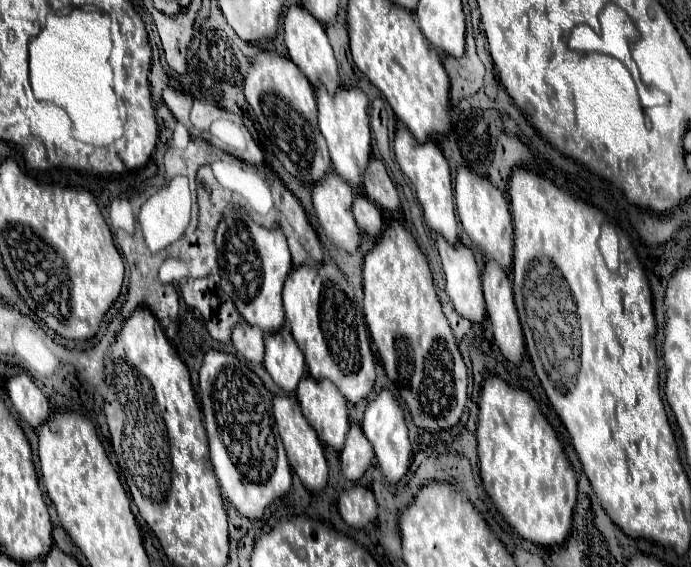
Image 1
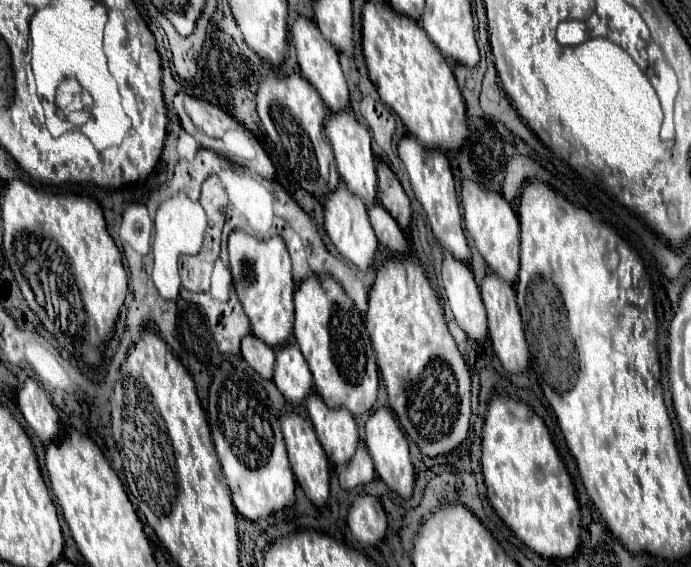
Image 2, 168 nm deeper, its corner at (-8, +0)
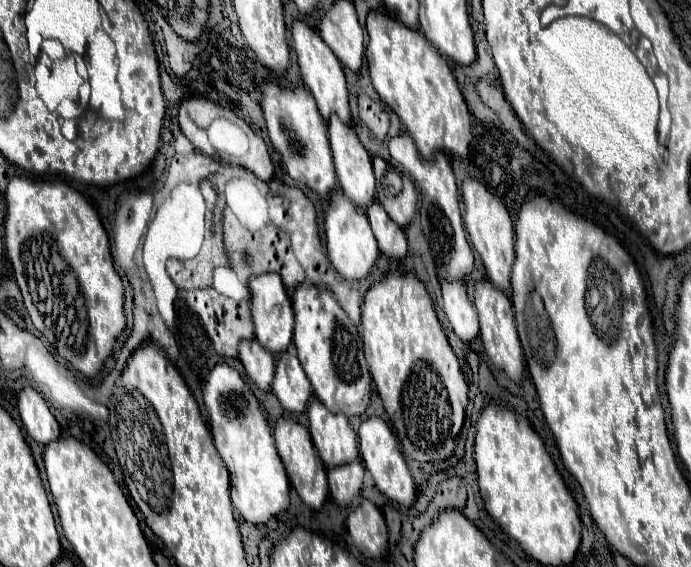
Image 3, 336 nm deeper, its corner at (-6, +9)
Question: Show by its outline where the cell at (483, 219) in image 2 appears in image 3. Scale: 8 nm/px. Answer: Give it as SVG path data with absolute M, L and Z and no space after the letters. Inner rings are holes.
M467 178L463 180L461 186L461 194L463 194L463 224L465 230L469 234L469 240L473 244L473 248L479 252L487 278L491 280L493 286L501 288L503 292L509 288L509 276L511 276L511 266L515 260L515 232L513 232L513 222L511 216L505 208L505 204L493 196L479 180L475 178Z

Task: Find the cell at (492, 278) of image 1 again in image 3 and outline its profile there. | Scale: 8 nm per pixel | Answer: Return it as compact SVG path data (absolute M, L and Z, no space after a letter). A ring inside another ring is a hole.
M481 280L475 284L475 300L473 302L479 312L479 324L481 324L479 336L483 340L483 348L487 352L489 360L495 364L495 368L503 370L509 380L519 384L523 370L525 370L525 360L523 360L523 348L521 348L517 328L515 328L511 300L499 288L495 288L489 280Z

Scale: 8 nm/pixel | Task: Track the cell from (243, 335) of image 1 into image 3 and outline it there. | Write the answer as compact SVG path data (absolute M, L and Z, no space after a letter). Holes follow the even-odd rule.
M241 340L239 344L239 360L247 372L247 378L263 392L271 388L275 358L257 342L257 340Z

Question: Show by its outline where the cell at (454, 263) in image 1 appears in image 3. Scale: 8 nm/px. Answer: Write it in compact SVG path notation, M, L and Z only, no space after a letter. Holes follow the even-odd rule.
M463 280L455 282L441 282L443 290L443 312L453 326L453 332L463 340L469 342L479 334L479 318L477 310L473 308Z

